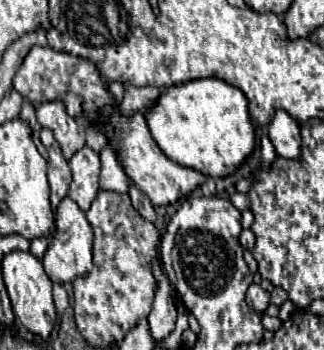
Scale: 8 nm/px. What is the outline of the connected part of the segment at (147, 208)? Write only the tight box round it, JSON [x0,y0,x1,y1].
[128,185,156,221]

